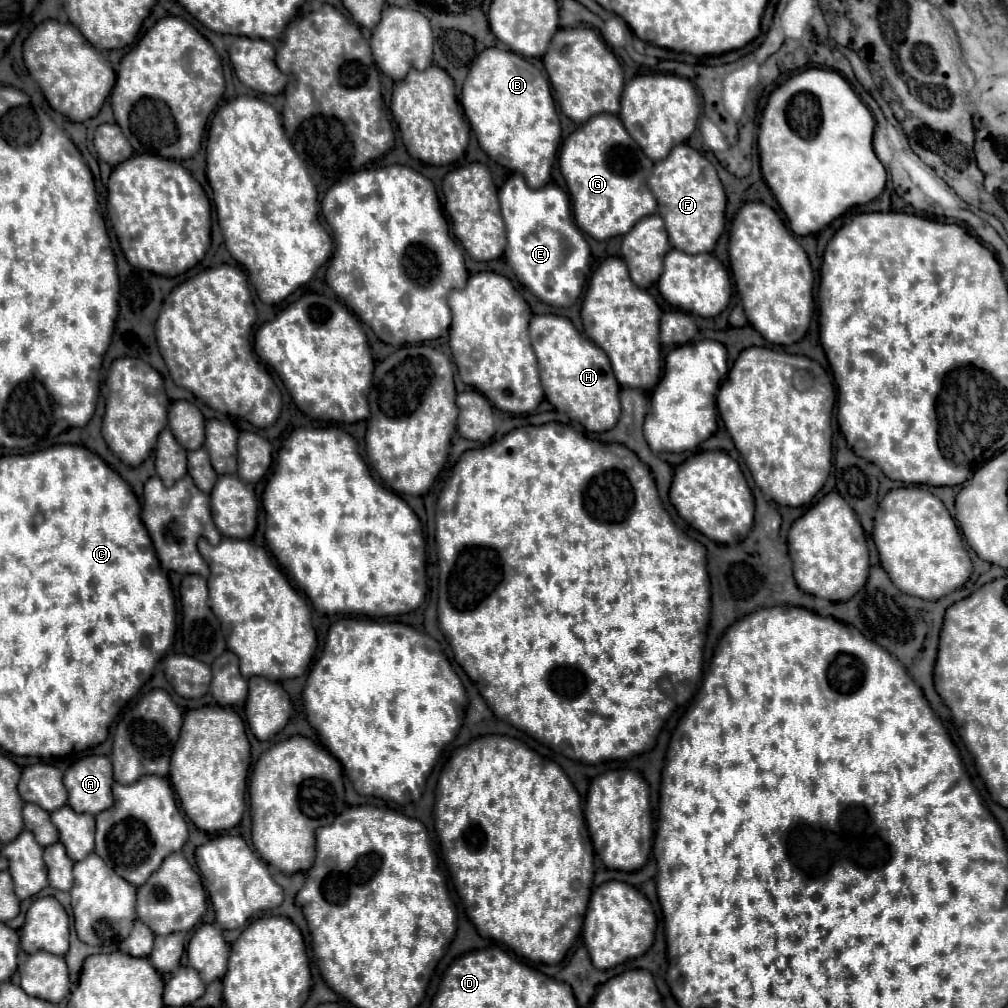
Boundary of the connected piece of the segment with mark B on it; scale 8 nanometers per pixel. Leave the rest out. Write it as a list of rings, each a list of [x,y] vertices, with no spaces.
[[[497,47],[485,49],[469,69],[469,75],[463,83],[461,105],[471,123],[473,133],[477,135],[479,147],[499,165],[517,171],[525,177],[527,185],[543,187],[549,177],[553,163],[557,159],[559,143],[561,143],[561,123],[555,109],[555,101],[551,95],[551,85],[543,77],[543,73],[533,67],[527,59],[515,55],[513,51],[501,51]]]

